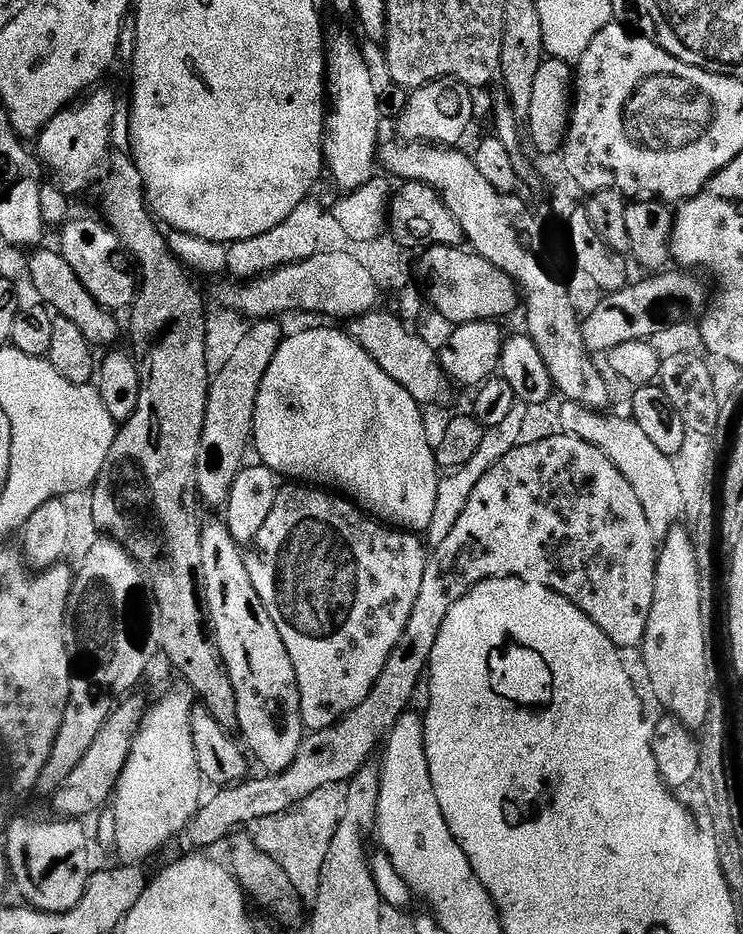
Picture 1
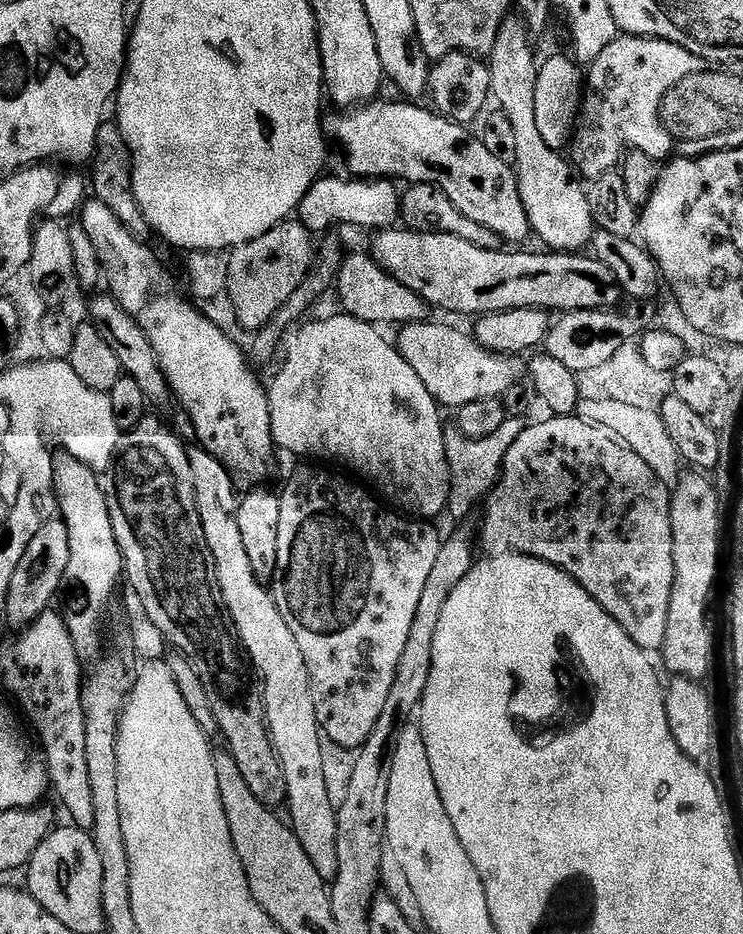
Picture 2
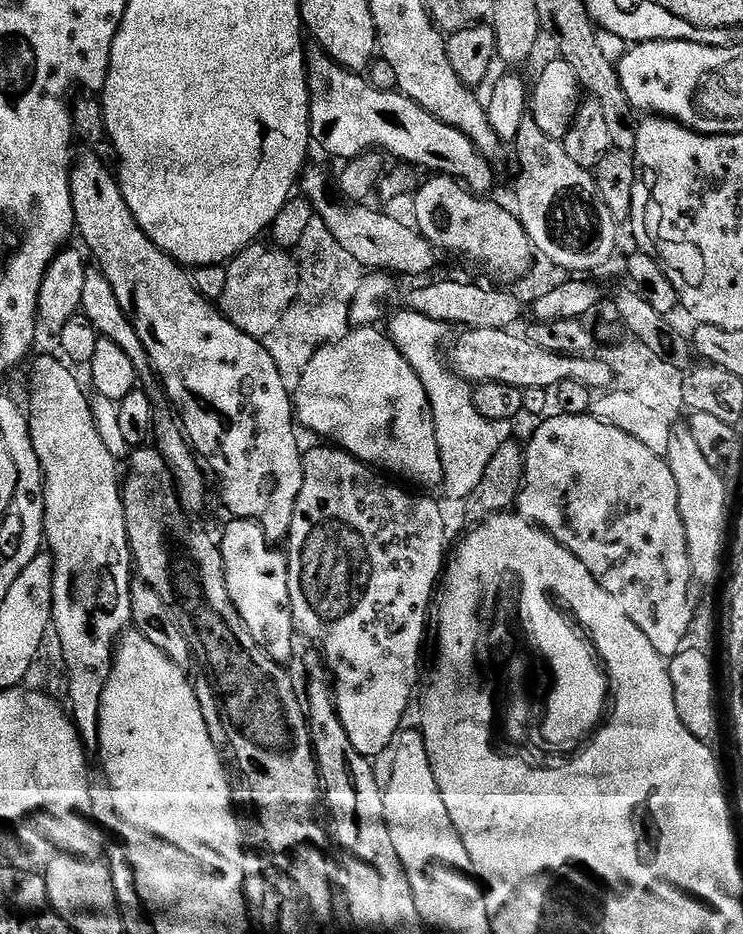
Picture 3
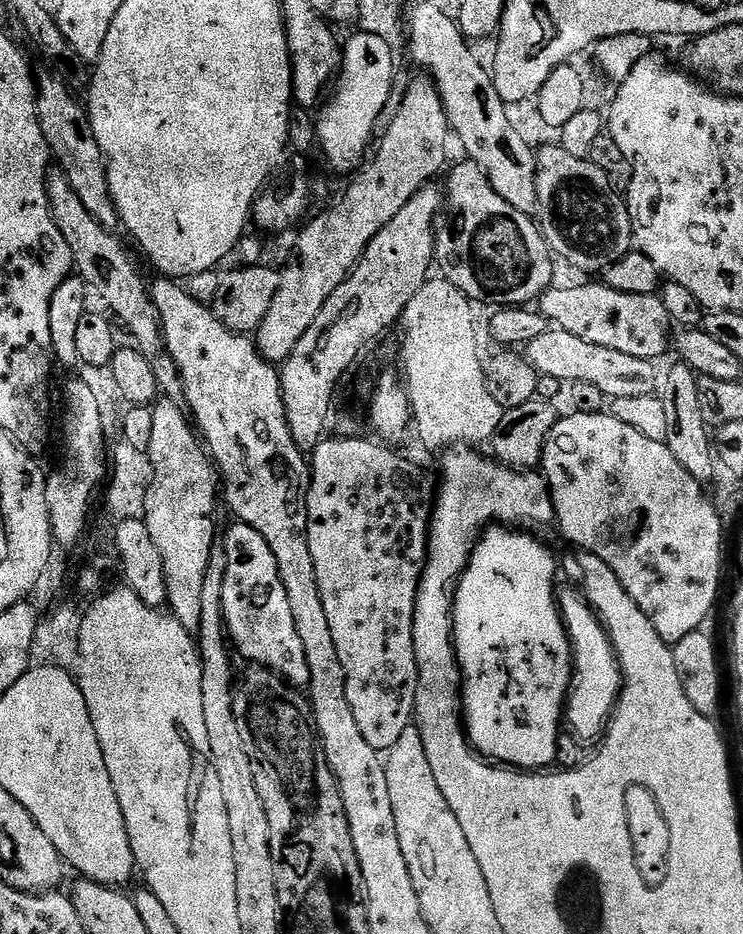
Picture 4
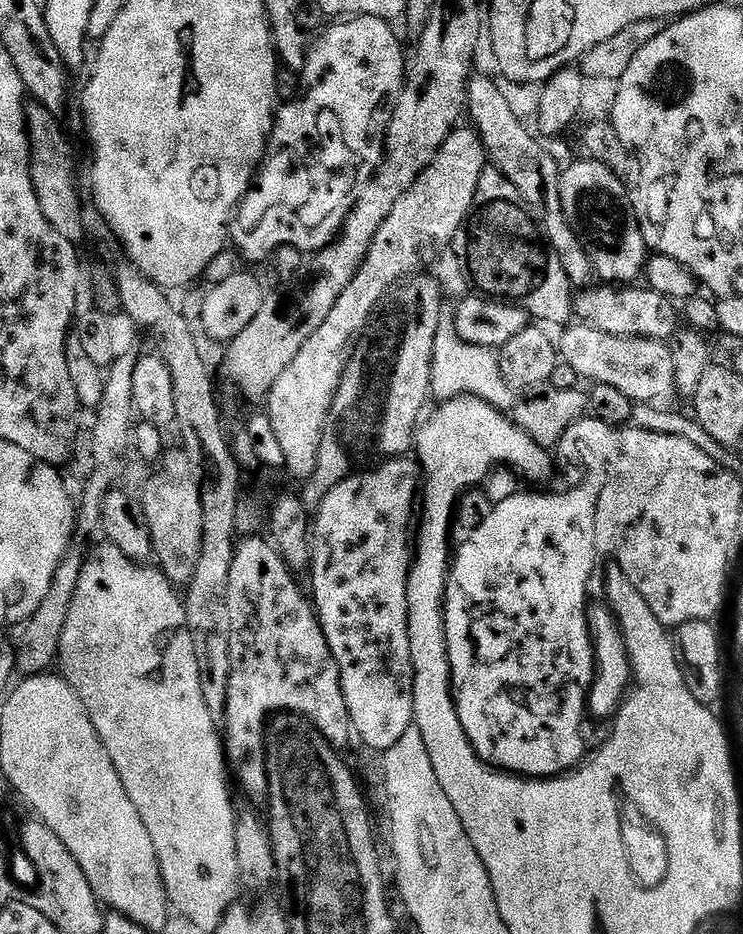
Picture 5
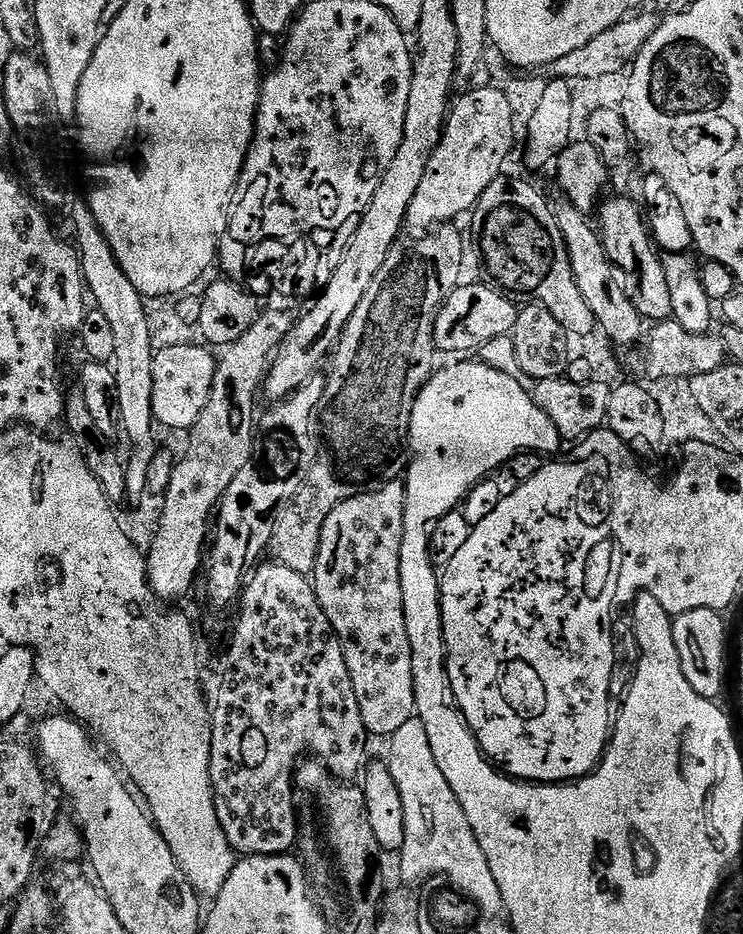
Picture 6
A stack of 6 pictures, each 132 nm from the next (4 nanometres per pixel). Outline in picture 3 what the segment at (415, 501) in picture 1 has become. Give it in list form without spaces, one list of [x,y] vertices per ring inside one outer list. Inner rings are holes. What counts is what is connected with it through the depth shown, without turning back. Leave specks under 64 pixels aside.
[[[353,327],[341,340],[317,349],[294,393],[294,416],[303,427],[305,424],[310,431],[325,436],[325,441],[358,457],[363,464],[393,472],[388,473],[393,477],[401,476],[396,477],[401,481],[413,480],[424,490],[444,483],[426,390],[410,362],[379,327]]]

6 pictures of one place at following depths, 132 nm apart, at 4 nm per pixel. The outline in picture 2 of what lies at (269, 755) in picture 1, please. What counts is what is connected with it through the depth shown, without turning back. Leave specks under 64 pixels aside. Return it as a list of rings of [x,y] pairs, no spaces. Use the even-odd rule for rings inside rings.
[[[189,447],[188,456],[202,534],[213,555],[212,565],[216,568],[214,580],[218,585],[219,599],[222,604],[224,599],[225,606],[232,614],[231,625],[253,667],[260,670],[264,680],[262,697],[269,736],[287,780],[286,809],[290,812],[290,827],[302,842],[302,848],[306,850],[319,876],[331,882],[338,874],[338,808],[334,800],[332,804],[332,796],[328,793],[324,758],[326,751],[320,748],[322,733],[317,722],[317,711],[314,710],[312,685],[305,658],[290,626],[286,626],[280,607],[276,605],[275,595],[269,589],[268,592],[264,589],[265,581],[257,576],[250,562],[250,544],[244,539],[240,519],[242,500],[236,497],[237,481],[233,473],[205,448]]]

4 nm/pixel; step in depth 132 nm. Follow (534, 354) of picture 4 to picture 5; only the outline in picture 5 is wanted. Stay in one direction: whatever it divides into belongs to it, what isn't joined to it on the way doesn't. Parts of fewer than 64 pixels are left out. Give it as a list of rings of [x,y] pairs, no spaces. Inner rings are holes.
[[[583,322],[573,323],[563,332],[564,337],[558,340],[559,355],[582,379],[593,380],[591,383],[596,386],[610,386],[633,402],[660,402],[663,396],[673,395],[676,387],[674,358],[665,341],[606,334]]]

